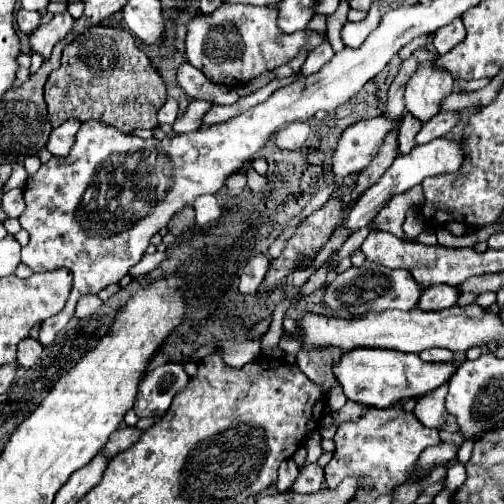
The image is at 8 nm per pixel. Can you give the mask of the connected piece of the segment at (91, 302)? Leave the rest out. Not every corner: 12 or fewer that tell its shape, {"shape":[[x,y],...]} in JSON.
{"shape":[[83,296],[75,308],[77,318],[91,316],[101,306],[97,296]]}

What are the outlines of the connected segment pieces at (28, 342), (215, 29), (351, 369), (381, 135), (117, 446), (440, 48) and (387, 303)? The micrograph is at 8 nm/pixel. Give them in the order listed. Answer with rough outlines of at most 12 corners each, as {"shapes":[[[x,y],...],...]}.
{"shapes":[[[25,338],[17,348],[17,364],[31,368],[41,356],[39,340]],[[221,4],[187,24],[185,56],[237,88],[325,36],[283,34],[275,6]],[[381,348],[341,354],[349,400],[389,408],[451,378],[457,362]],[[401,120],[349,126],[331,156],[335,178],[361,172]],[[123,424],[109,436],[101,454],[107,460],[137,442],[141,430]],[[453,20],[447,28],[433,34],[437,54],[453,50],[465,38],[461,20]],[[363,262],[325,284],[329,316],[411,310],[409,272]]]}

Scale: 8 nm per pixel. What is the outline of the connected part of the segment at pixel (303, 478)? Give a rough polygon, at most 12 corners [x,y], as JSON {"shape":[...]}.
{"shape":[[309,464],[299,472],[291,490],[317,492],[323,484],[323,468]]}

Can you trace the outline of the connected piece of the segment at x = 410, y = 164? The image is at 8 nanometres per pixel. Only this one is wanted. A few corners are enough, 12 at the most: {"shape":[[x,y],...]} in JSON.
{"shape":[[435,138],[397,156],[353,204],[349,230],[367,226],[395,194],[455,172],[457,142]]}

